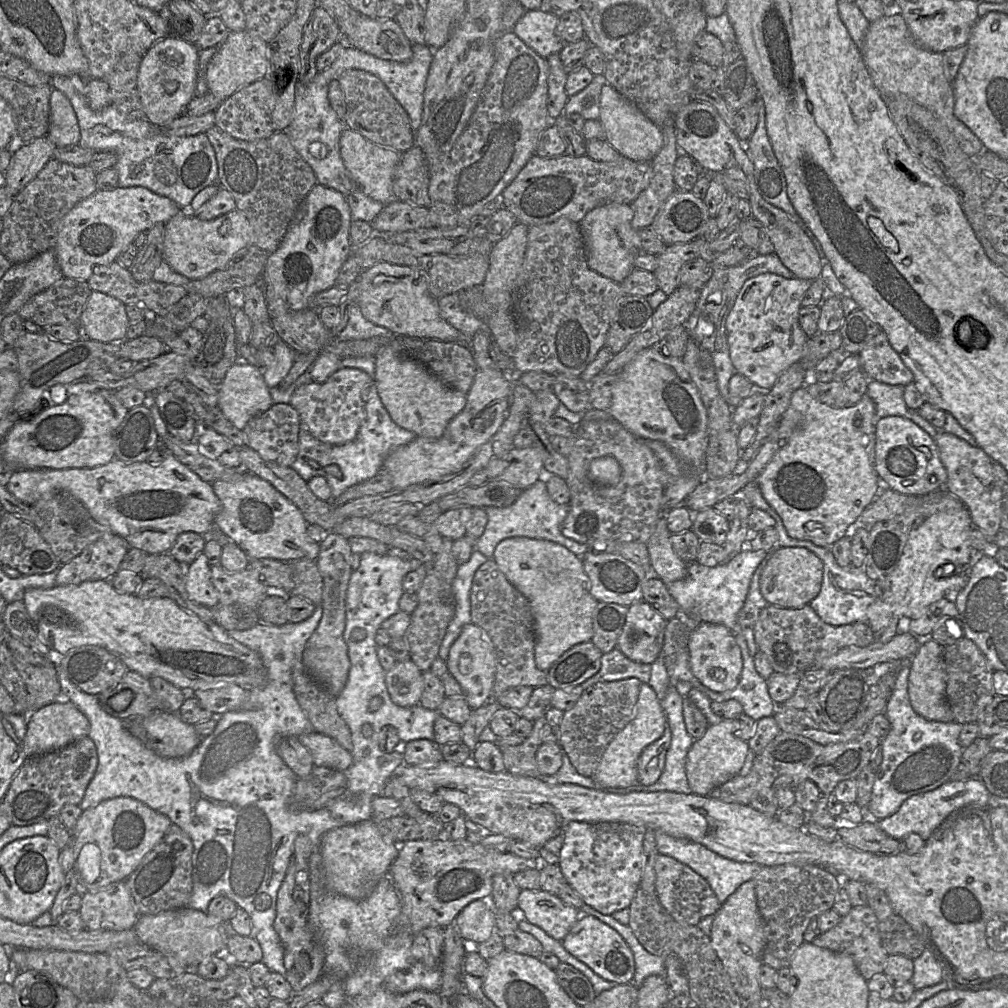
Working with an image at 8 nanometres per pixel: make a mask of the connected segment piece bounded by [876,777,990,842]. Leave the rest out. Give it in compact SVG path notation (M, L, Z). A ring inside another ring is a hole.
M979 777L966 781L949 780L934 790L909 797L896 813L876 821L876 824L888 836L896 840L903 841L910 833L917 833L926 842L951 813L966 806L986 809L989 797L990 792Z

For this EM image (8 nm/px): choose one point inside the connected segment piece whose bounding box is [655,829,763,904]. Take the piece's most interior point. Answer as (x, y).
(724, 876)

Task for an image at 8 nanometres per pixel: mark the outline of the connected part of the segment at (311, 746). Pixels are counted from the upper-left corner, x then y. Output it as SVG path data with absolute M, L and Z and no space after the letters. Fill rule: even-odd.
M314 731L297 739L309 750L315 766L344 771L353 763L351 753L331 737Z

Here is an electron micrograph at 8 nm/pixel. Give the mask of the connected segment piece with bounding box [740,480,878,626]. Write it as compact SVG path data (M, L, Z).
M757 481L745 485L740 495L747 501L751 508L758 508L769 513L776 521L775 528L778 532L777 545L775 544L768 552L774 552L780 547L804 547L815 553L823 563L822 585L819 594L809 603L809 606L827 624L840 626L855 622L868 623L866 610L878 597L878 589L873 581L868 578L863 568L852 565L841 567L835 560L831 550L820 547L808 540L799 540L788 535L782 519L763 497Z

